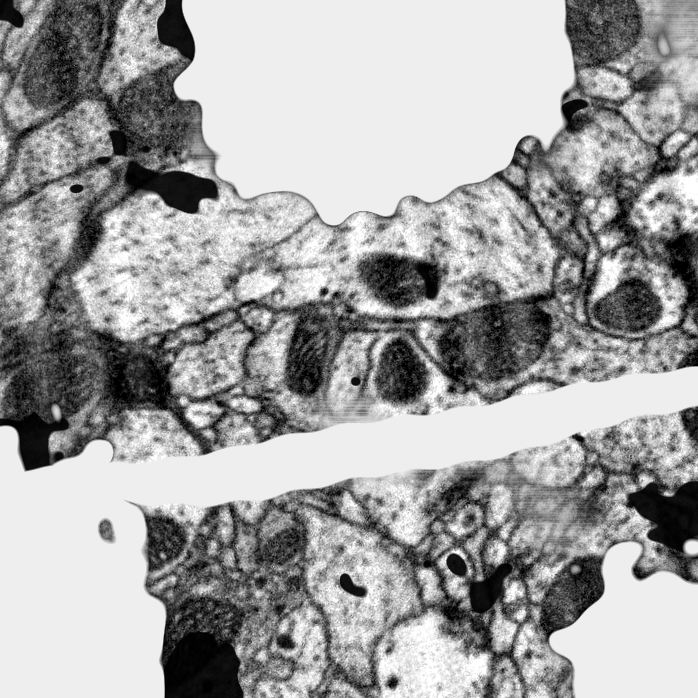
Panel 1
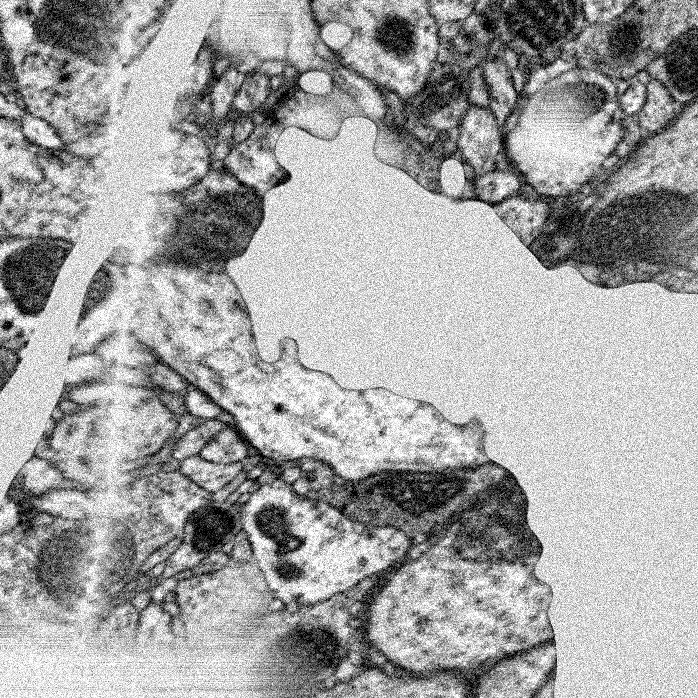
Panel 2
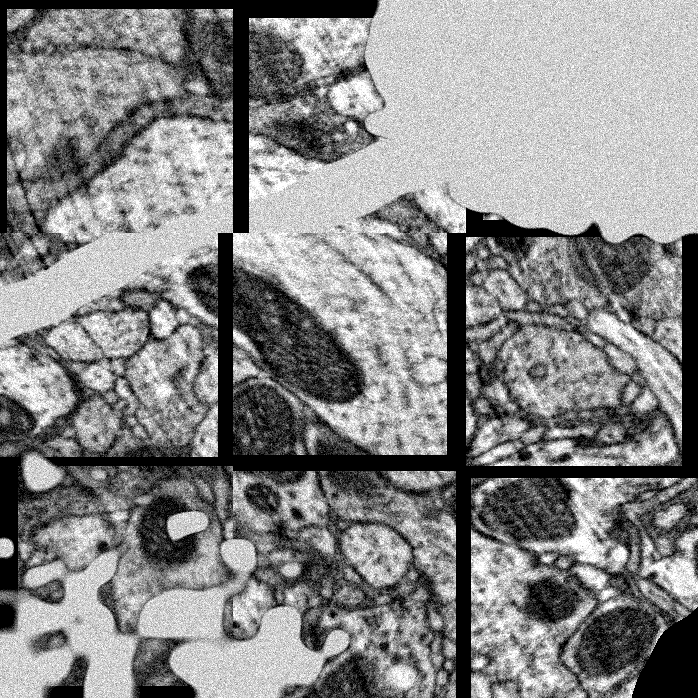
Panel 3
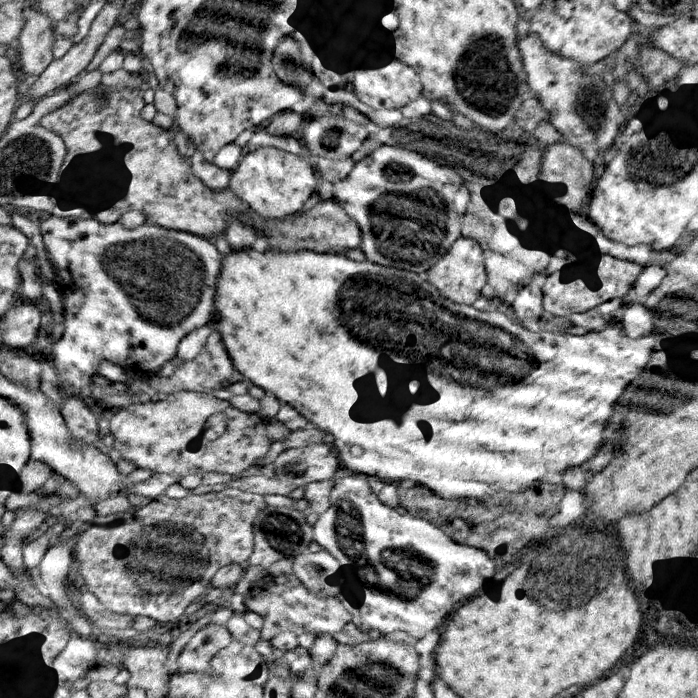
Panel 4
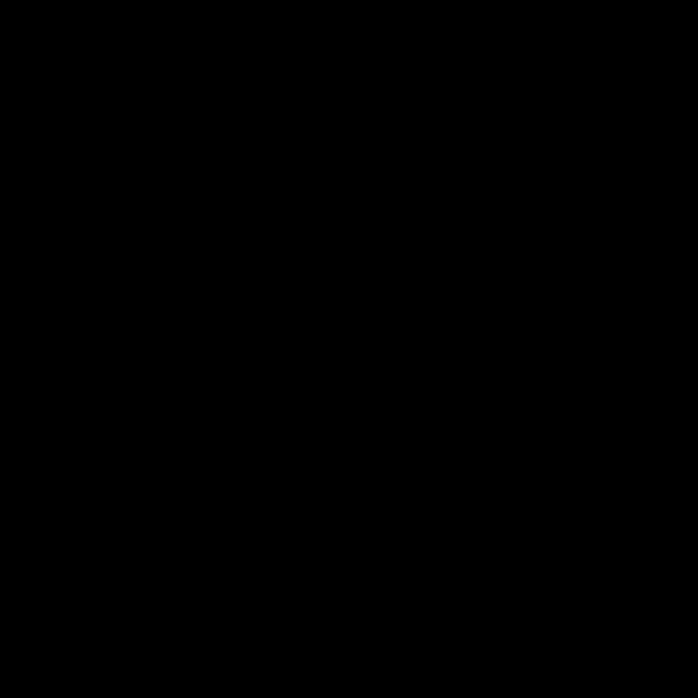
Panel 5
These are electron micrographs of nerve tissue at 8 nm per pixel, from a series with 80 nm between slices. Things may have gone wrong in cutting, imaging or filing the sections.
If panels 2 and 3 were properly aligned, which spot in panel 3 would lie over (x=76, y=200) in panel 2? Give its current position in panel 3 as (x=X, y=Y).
(x=438, y=552)

